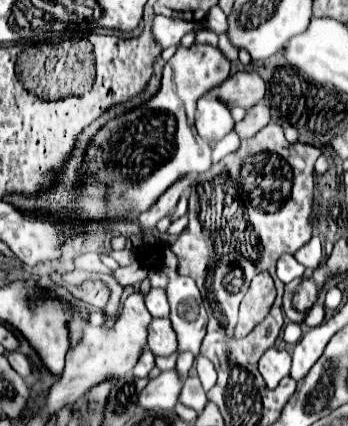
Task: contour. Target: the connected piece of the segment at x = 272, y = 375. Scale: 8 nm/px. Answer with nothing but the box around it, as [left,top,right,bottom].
[260,347,292,389]

